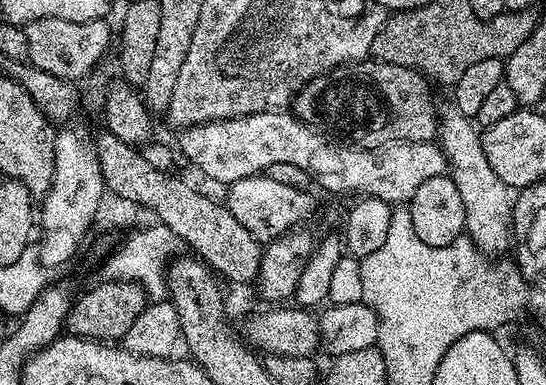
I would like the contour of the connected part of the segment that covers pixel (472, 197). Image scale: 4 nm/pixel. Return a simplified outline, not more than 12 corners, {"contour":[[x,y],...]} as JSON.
{"contour":[[451,113],[441,146],[488,256],[512,242],[512,192],[489,169],[470,118]]}

